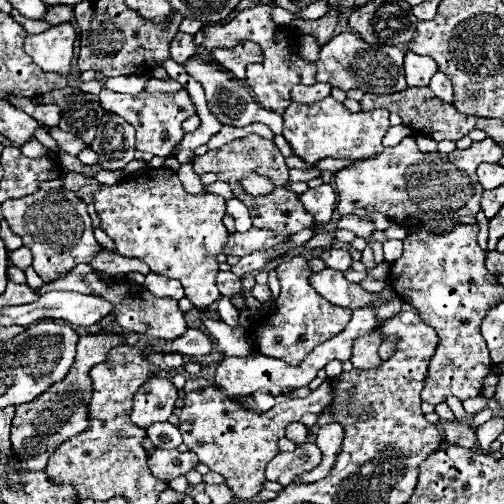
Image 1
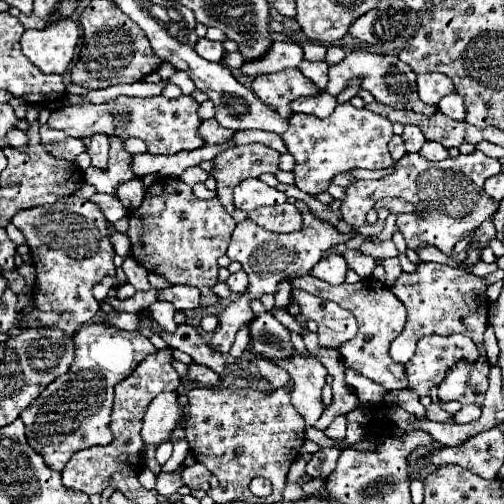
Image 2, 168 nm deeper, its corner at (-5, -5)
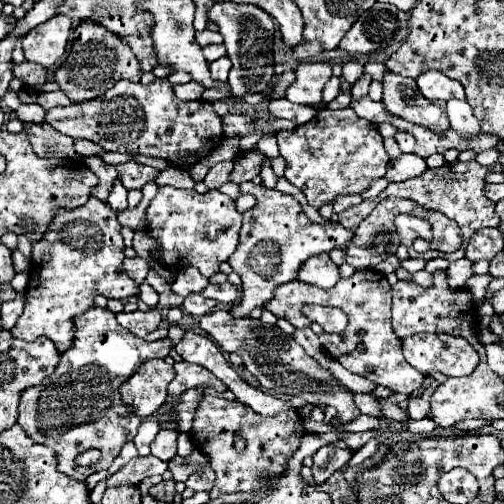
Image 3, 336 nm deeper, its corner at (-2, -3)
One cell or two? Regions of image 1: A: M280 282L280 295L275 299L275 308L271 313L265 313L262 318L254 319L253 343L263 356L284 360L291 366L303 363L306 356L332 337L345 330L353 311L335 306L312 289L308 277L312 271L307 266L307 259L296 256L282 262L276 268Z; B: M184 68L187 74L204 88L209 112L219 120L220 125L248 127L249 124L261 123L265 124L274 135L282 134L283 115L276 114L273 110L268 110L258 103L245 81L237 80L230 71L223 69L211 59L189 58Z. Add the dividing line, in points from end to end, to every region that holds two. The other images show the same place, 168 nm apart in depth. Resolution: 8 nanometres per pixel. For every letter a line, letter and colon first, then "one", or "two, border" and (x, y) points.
A: one
B: one

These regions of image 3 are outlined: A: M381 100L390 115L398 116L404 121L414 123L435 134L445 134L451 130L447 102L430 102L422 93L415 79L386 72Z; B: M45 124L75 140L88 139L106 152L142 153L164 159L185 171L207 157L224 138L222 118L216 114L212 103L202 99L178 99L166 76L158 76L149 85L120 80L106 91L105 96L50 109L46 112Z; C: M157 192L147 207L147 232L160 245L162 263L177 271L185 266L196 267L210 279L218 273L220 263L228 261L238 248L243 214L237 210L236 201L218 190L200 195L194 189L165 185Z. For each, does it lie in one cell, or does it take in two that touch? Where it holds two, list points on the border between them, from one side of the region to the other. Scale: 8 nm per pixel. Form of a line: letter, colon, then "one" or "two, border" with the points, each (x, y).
A: one
B: one
C: one

